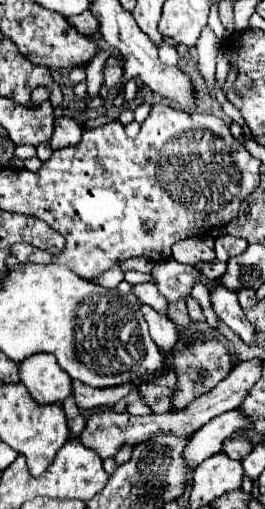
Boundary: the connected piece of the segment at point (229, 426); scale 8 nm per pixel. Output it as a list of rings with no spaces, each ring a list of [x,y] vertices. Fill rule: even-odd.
[[[240,409],[222,413],[192,435],[192,439],[186,445],[184,459],[190,467],[198,467],[204,459],[220,453],[222,441],[238,431],[244,431],[244,425],[248,425],[248,417],[244,417]]]

